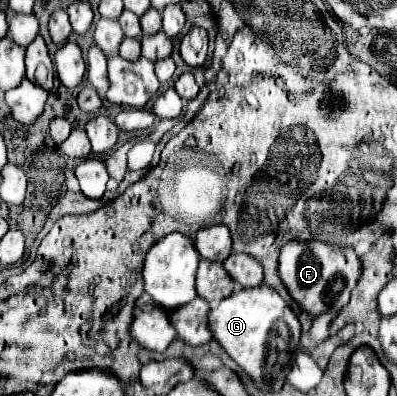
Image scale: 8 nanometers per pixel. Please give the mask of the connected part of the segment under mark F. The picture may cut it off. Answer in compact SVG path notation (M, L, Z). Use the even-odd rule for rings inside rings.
M292 240L280 252L278 272L292 298L310 314L318 316L328 310L340 312L360 278L360 256L350 246L336 246L320 240Z

